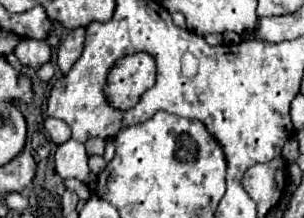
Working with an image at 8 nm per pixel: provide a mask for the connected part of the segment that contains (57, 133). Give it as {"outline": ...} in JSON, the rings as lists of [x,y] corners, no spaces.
{"outline":[[[47,119],[45,125],[43,125],[43,131],[47,133],[47,137],[49,137],[55,145],[57,145],[57,141],[69,139],[69,135],[65,137],[65,133],[71,133],[69,125],[67,125],[65,121],[61,121],[61,119]]]}

